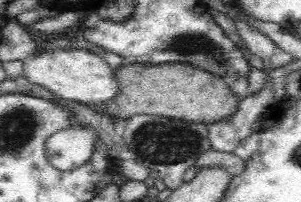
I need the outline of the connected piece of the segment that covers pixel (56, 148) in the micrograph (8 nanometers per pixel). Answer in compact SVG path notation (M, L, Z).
M72 125L48 138L45 153L56 170L77 172L91 160L100 142L94 129Z

